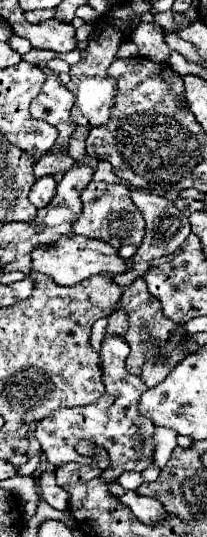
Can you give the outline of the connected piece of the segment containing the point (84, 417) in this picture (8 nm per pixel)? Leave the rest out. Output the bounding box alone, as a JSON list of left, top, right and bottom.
[36,334,154,482]

